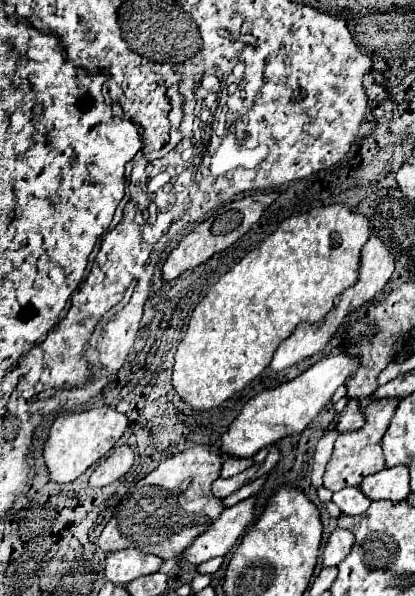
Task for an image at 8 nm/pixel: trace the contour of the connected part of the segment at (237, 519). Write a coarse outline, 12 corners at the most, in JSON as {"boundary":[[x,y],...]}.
{"boundary":[[257,498],[227,508],[185,550],[191,564],[225,556],[255,520]]}

